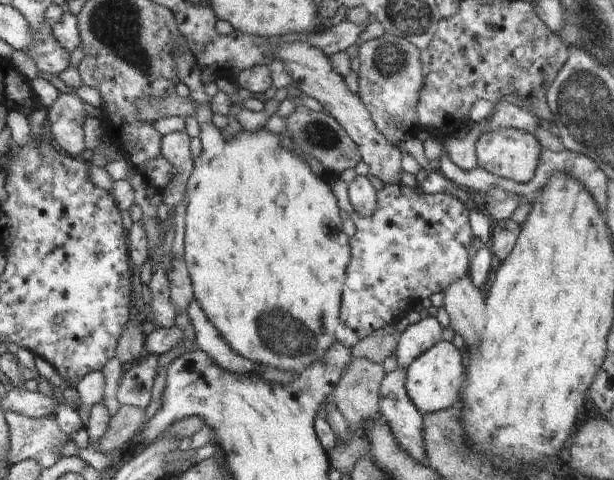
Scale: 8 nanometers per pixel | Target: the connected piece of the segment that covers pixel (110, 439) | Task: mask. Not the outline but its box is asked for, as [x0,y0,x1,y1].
[90,405,146,455]

